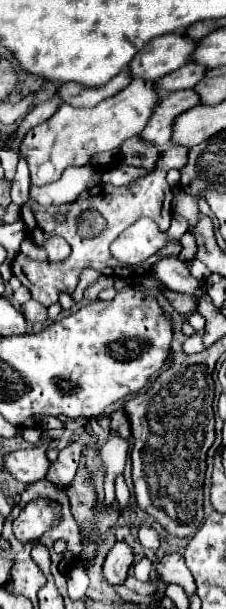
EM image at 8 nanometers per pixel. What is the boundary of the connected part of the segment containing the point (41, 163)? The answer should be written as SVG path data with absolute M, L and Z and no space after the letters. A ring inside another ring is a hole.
M141 78L133 80L119 94L99 102L95 108L75 108L63 102L53 118L29 130L23 138L21 154L27 156L31 184L45 186L57 182L67 166L85 166L93 154L119 148L127 138L143 132L157 104L159 94L155 90L155 82Z

